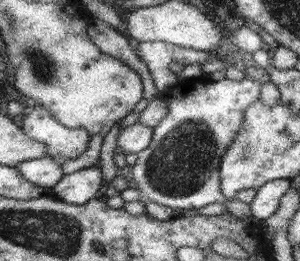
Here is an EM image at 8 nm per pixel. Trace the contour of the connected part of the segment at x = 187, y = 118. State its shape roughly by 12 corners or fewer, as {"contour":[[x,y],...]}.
{"contour":[[97,17],[100,52],[169,104],[130,173],[145,201],[222,203],[223,152],[261,98],[256,76],[204,76],[158,92],[127,36]]}

